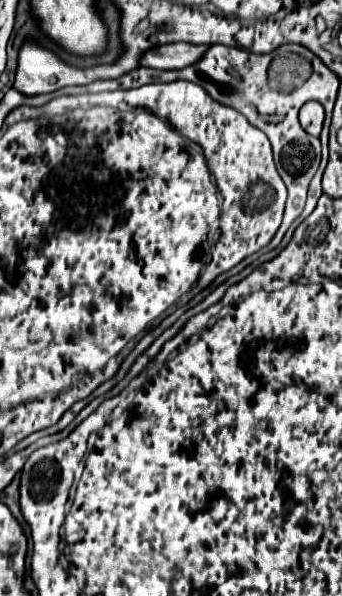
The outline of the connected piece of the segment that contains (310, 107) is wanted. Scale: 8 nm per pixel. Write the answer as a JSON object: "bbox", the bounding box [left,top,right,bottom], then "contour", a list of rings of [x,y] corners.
{"bbox":[300,101,324,137],"contour":[[[308,101],[300,109],[300,125],[306,133],[318,137],[324,123],[324,107],[318,101]]]}

